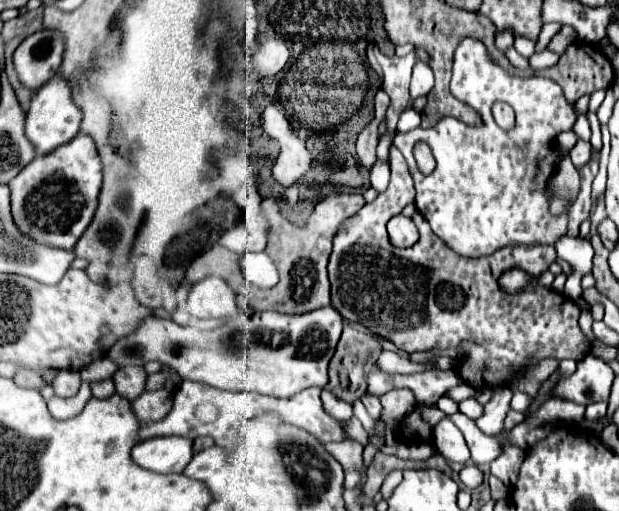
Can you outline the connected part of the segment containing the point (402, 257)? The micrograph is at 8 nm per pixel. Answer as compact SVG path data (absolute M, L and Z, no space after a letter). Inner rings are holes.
M392 147L390 149L390 183L386 191L378 193L378 197L372 203L366 203L354 217L346 219L334 237L334 249L328 263L332 307L346 321L356 321L364 325L372 333L394 343L406 355L412 355L416 351L430 351L430 349L450 349L456 345L464 345L468 341L476 343L478 345L476 377L466 377L466 383L474 389L496 389L510 383L510 379L528 361L528 357L532 359L532 365L546 357L580 361L586 355L586 351L590 351L588 341L578 327L580 309L576 307L576 303L568 301L564 295L552 289L542 287L540 291L540 283L536 281L540 273L544 273L556 261L554 247L510 245L488 257L466 259L462 255L456 255L448 247L444 247L444 243L431 230L428 221L417 212L412 219L420 234L418 243L412 245L410 249L396 249L388 241L386 223L396 213L400 213L406 203L412 203L412 201L414 201L414 183L408 171L408 163L404 155L396 147ZM514 267L528 273L532 281L518 293L506 293L498 285L498 279L504 271L514 269Z

